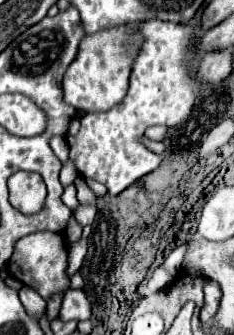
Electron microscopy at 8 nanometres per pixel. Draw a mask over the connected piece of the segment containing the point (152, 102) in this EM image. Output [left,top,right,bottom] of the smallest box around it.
[65,19,201,195]

